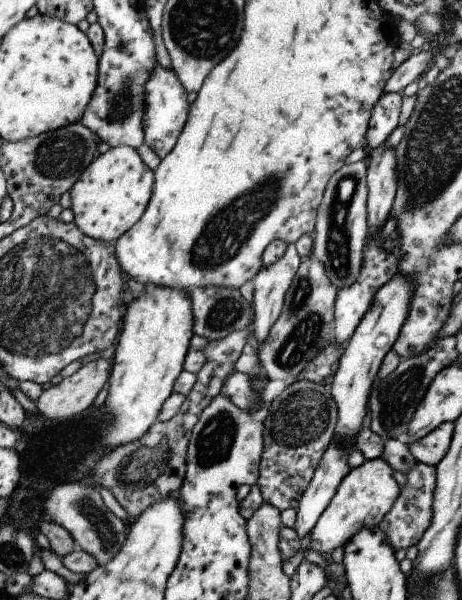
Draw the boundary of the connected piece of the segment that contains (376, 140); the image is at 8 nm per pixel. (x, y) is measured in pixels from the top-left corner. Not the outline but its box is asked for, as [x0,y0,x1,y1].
[365,92,402,150]

